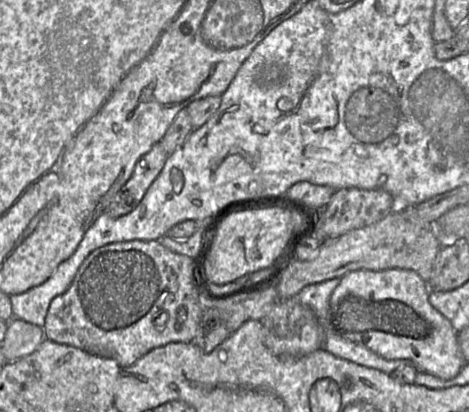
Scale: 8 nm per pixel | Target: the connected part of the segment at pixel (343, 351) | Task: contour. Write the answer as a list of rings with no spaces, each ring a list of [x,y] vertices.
[[[327,332],[326,336],[324,334],[323,349],[336,357],[355,362],[362,366],[375,368],[387,374],[401,367],[413,364],[408,359],[385,359],[365,346],[338,337],[333,332]]]

